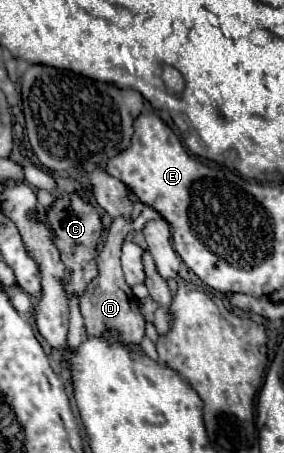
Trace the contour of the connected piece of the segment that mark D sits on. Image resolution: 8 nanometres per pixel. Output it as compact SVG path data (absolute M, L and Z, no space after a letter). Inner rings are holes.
M145 205L141 215L137 219L131 219L131 217L115 217L109 231L107 231L107 239L105 243L99 247L97 251L97 277L87 285L85 293L81 295L81 315L85 319L85 329L89 335L101 335L105 329L115 329L119 331L119 339L127 345L127 343L141 343L143 335L145 335L145 319L139 311L139 301L137 297L133 295L131 287L125 283L125 277L123 277L123 271L121 271L121 245L123 245L123 239L135 231L137 227L143 227L147 221L151 219L159 219L161 215Z

